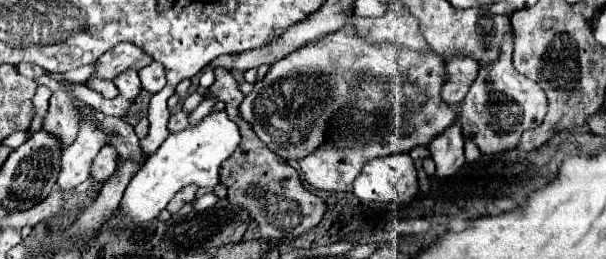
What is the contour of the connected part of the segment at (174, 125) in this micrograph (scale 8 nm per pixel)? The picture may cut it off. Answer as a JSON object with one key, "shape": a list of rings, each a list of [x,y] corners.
{"shape":[[[178,111],[178,113],[174,113],[174,115],[170,117],[170,121],[168,121],[168,131],[170,131],[170,133],[178,133],[178,131],[182,131],[182,129],[186,129],[186,127],[188,127],[188,113]]]}

